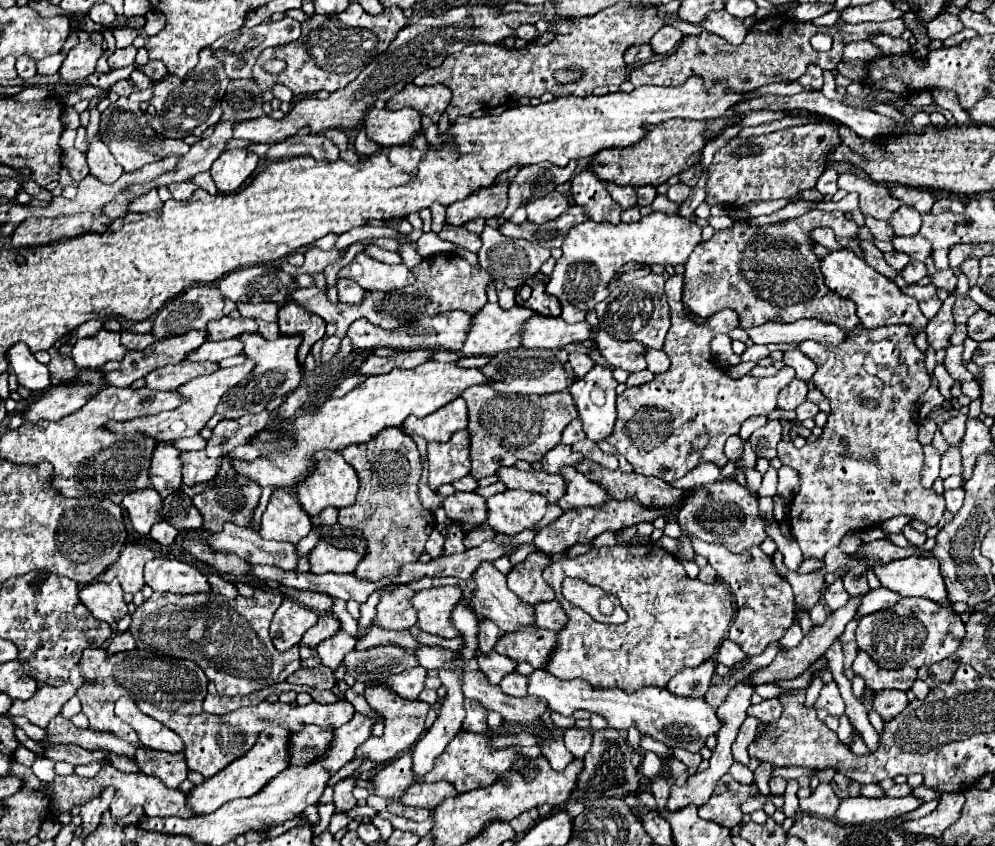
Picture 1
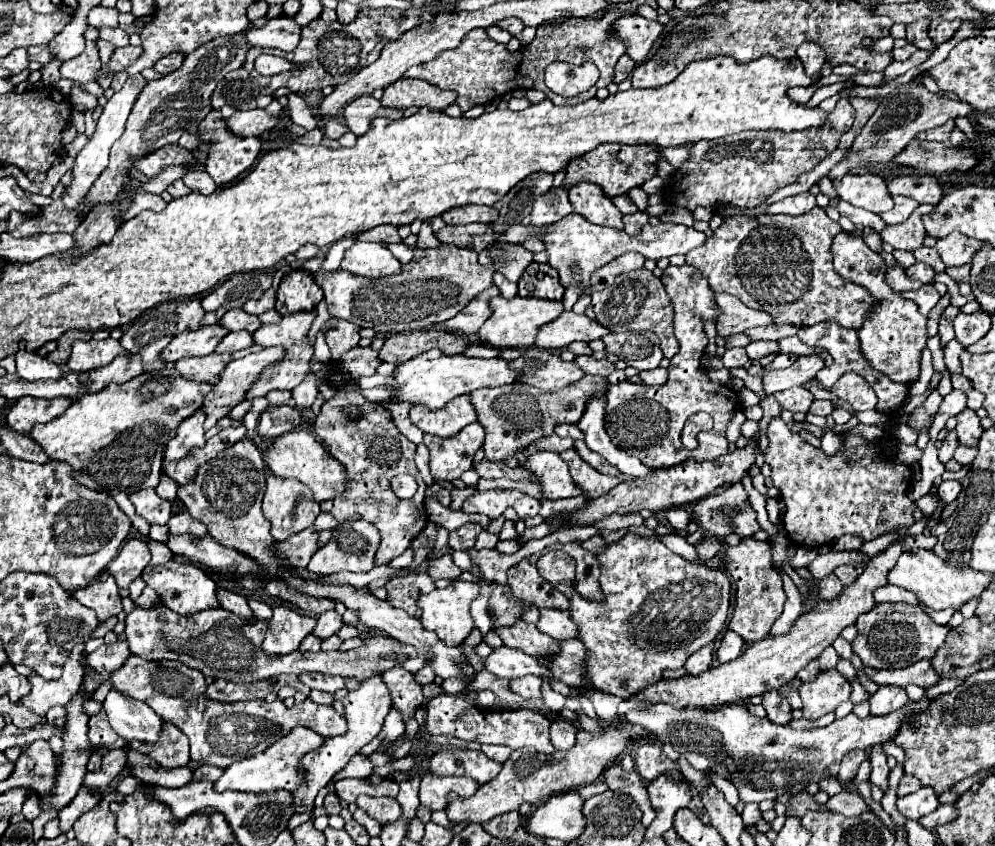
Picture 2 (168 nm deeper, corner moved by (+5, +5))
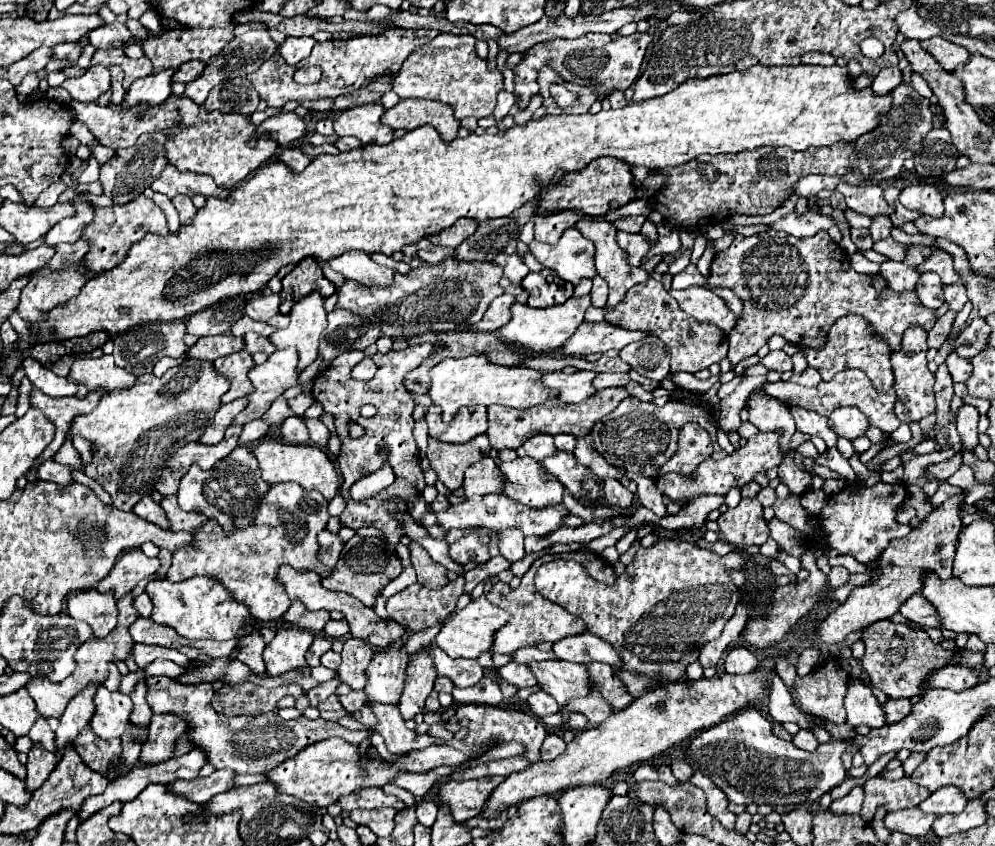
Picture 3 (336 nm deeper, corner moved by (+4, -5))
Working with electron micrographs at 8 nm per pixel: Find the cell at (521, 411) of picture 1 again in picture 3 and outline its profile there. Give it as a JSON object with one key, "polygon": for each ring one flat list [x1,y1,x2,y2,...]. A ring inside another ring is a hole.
{"polygon":[[607,388,601,392,595,392,593,396,589,396,587,400,579,402,579,404,563,404,555,398,545,400,543,404,531,406,531,408,507,408,507,406,487,406,487,414,489,414,489,442,495,450,505,450,505,448,513,448,517,450,525,440,537,436,537,434,573,434,573,436,587,436,591,432,591,428,595,426,597,420,601,420,603,416,607,416,609,412,613,412,619,402,629,396,623,388]]}

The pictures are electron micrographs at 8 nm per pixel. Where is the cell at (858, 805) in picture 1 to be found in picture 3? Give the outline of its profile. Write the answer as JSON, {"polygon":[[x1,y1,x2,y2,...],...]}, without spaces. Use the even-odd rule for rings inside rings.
{"polygon":[[945,786,945,788,939,788,937,792,933,792,927,800,923,800,919,804,919,808,923,812,943,816,943,814,959,814,965,808,965,804,967,804,967,798,963,796,963,792,959,792,959,788]]}

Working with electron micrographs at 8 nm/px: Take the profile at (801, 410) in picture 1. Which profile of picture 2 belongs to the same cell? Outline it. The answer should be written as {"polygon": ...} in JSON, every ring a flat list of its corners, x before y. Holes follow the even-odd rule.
{"polygon":[[814,400,810,412,812,414,820,414,820,416,830,416,836,410,836,404,830,400]]}

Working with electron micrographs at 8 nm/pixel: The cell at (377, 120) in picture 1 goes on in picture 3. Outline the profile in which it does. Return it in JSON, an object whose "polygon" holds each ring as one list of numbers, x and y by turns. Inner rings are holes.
{"polygon":[[379,102,355,106,349,110,343,110,339,118,335,120,335,134,337,136,355,136,363,144,377,142,377,144,389,144,393,140,393,130,381,124,381,114,385,108]]}

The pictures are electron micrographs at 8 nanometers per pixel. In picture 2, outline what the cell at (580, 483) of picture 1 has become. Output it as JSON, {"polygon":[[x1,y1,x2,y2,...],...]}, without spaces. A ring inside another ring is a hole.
{"polygon":[[538,450,522,460,522,468,530,470,530,474,534,474,532,482,540,484,542,498,546,498,546,500,572,498,572,496,584,494,572,482,566,462,554,452,540,452]]}

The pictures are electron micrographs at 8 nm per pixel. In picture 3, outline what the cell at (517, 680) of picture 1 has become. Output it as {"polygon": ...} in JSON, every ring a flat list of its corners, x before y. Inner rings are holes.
{"polygon":[[543,690,533,692,533,694,527,698,527,704,529,704,531,712,533,712,535,716,539,716,539,718,559,712,559,704,555,702,555,698,553,698,551,694,543,692]]}

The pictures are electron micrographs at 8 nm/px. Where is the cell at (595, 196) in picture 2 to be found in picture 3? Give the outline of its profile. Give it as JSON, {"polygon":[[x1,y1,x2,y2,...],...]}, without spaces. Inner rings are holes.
{"polygon":[[583,216,575,228,589,240,595,240,595,266,597,274,609,284,609,306,615,306,627,288,649,278,643,268,635,268,627,262,627,254,617,244,617,230,613,222]]}

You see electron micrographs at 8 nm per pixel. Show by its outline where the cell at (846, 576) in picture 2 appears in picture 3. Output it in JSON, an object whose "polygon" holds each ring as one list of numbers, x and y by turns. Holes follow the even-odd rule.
{"polygon":[[843,566,831,568,831,572,829,572,829,588,835,590,835,588,843,586,847,580,849,580,849,570,847,568,843,568]]}

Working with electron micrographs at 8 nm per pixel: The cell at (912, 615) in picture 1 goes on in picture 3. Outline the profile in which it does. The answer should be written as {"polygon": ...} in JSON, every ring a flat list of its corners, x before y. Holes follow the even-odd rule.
{"polygon":[[879,620,861,632,861,640,865,642,865,654,859,662,871,678,873,686,883,690,889,698,919,696,921,682,929,676,929,672,947,666,953,656,953,650,945,650,939,644,933,644,925,630,903,622,895,624,891,620]]}

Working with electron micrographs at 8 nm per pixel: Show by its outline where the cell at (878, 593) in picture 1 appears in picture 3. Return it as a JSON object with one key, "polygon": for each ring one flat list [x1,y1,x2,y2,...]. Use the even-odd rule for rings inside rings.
{"polygon":[[913,594,909,600,905,600,899,608,899,612,903,614,905,620,923,626,923,628,939,628,939,616,935,616,935,608,931,608,931,604,927,600,923,600,923,596]]}

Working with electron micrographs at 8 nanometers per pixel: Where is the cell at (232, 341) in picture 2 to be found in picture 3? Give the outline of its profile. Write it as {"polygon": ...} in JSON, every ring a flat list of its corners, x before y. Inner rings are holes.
{"polygon":[[249,332,247,336,245,336,245,350,249,352,249,354,255,354,255,352,265,352,265,354,273,354,277,348,269,342,269,338,265,338,265,336,259,336,259,334,253,334,253,332]]}

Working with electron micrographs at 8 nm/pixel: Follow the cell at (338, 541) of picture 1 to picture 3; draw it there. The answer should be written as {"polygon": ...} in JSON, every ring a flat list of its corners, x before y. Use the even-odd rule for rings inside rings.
{"polygon":[[355,534,351,540,345,542,337,566,331,570,329,576,321,578,321,584,323,584,323,588,327,588,327,590,353,594,357,600,361,600,363,604,367,604,367,606,373,608,373,604,375,604,375,594,377,594,379,590,383,590,383,586,385,586,387,582,391,582,393,578,397,578,397,576,401,574,401,570,403,570,403,568,401,568,399,556,391,556,391,562,389,562,389,552,387,552,387,546,383,544,381,538,377,538,377,536,361,538,361,536]]}

